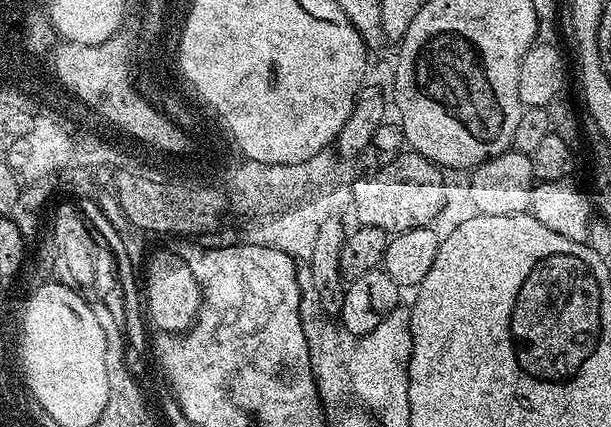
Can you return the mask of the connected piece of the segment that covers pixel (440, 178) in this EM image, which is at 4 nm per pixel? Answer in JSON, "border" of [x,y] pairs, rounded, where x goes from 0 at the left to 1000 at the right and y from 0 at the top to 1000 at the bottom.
{"border":[[[663,354],[645,382],[620,389],[604,415],[589,415],[576,433],[576,480],[583,487],[584,520],[606,532],[625,532],[638,550],[663,546],[673,536],[699,536],[707,515],[727,489],[727,468],[733,461],[733,443],[727,436],[728,398],[697,372],[689,358]]]}

